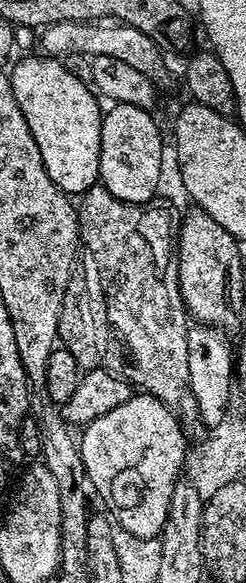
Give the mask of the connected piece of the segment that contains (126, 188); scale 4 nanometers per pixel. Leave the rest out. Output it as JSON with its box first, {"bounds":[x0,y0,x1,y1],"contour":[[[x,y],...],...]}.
{"bounds":[99,104,164,205],"contour":[[[110,104],[101,118],[99,139],[99,181],[115,199],[128,205],[152,202],[159,183],[161,156],[164,151],[161,129],[148,109],[138,106]]]}

